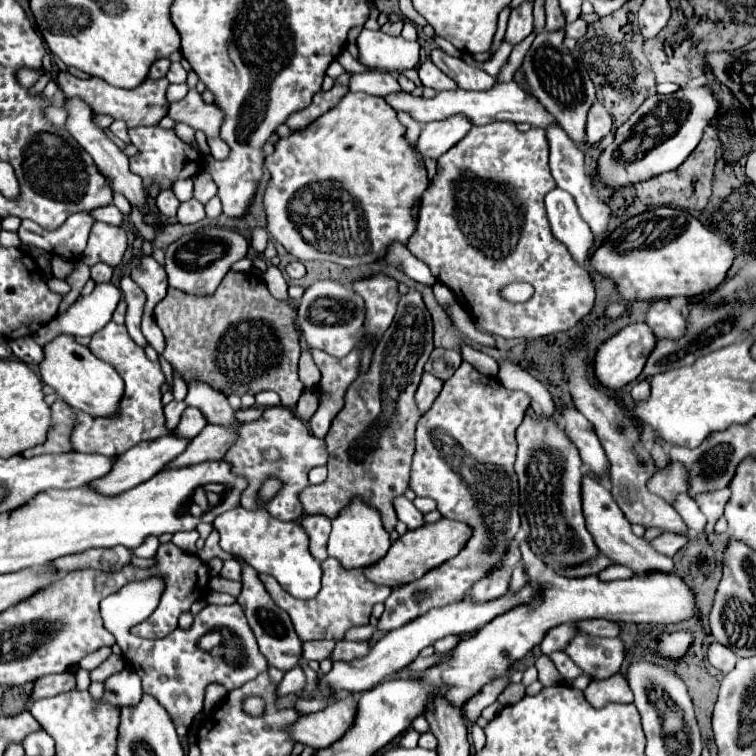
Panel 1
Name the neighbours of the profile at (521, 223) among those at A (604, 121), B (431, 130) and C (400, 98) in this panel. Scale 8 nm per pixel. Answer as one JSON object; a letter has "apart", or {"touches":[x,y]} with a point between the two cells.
{"A":"apart","B":{"touches":[455,143]},"C":{"touches":[495,121]}}

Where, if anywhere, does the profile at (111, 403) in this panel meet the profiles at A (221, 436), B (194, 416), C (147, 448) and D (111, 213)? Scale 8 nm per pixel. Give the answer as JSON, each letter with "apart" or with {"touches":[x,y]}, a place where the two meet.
{"A":"apart","B":"apart","C":"apart","D":"apart"}

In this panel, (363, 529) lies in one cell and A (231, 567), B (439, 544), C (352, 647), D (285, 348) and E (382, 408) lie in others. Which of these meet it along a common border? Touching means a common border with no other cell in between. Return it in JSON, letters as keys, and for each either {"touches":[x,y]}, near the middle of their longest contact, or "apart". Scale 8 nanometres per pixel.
{"A":"apart","B":{"touches":[380,558]},"C":"apart","D":"apart","E":{"touches":[369,506]}}

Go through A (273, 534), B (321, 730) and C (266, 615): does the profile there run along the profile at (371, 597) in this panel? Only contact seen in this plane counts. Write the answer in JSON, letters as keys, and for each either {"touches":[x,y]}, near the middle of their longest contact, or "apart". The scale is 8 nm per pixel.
{"A":{"touches":[291,594]},"B":"apart","C":{"touches":[280,608]}}

